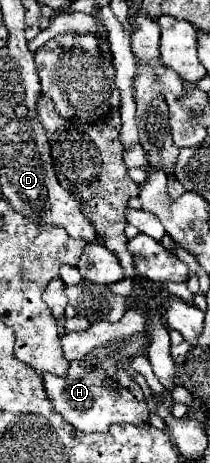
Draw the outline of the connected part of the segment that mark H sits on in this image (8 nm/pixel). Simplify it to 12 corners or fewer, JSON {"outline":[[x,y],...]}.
{"outline":[[104,371],[46,373],[54,411],[82,433],[148,421],[146,401]]}

